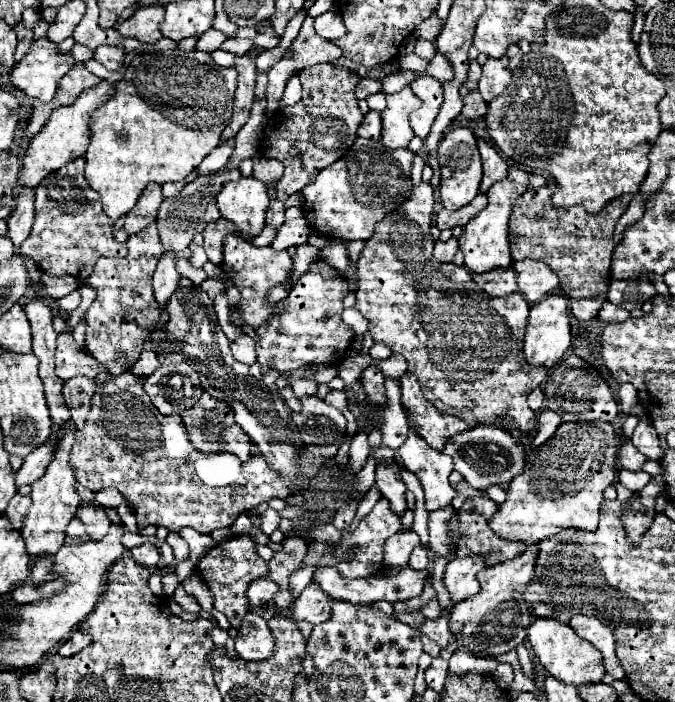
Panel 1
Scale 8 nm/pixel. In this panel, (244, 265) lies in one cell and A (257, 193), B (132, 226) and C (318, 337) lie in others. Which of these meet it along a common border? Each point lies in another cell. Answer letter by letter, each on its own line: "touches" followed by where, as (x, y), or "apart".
A: touches (242, 236)
B: apart
C: touches (269, 317)

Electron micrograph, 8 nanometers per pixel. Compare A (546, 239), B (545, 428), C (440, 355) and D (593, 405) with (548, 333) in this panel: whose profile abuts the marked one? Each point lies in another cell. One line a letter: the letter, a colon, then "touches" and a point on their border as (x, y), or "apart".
A: touches (568, 301)
B: apart
C: touches (522, 344)
D: touches (558, 362)

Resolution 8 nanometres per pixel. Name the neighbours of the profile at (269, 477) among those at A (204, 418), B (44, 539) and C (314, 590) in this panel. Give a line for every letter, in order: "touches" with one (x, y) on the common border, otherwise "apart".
A: touches (210, 453)
B: touches (69, 459)
C: apart

